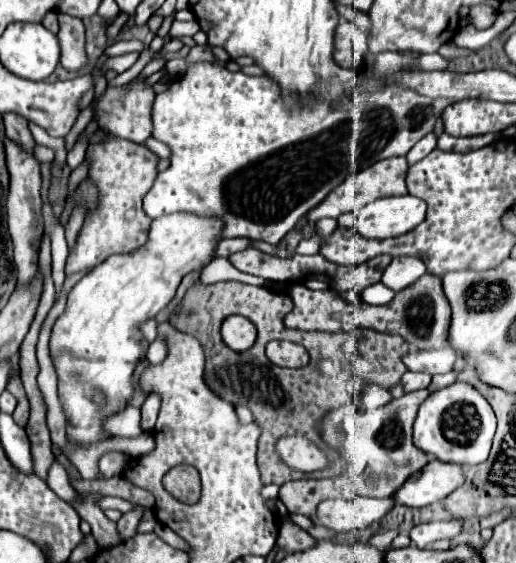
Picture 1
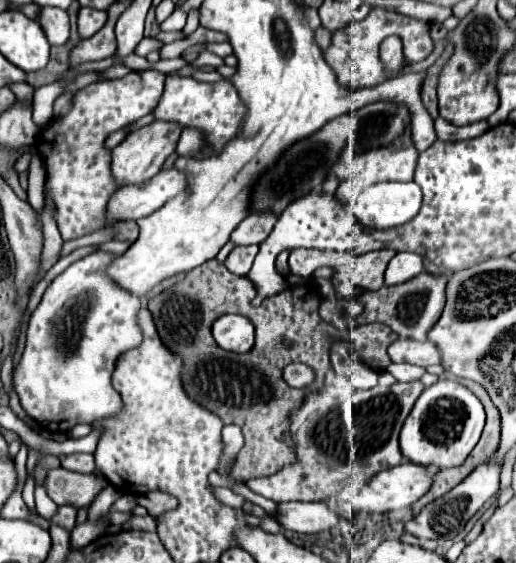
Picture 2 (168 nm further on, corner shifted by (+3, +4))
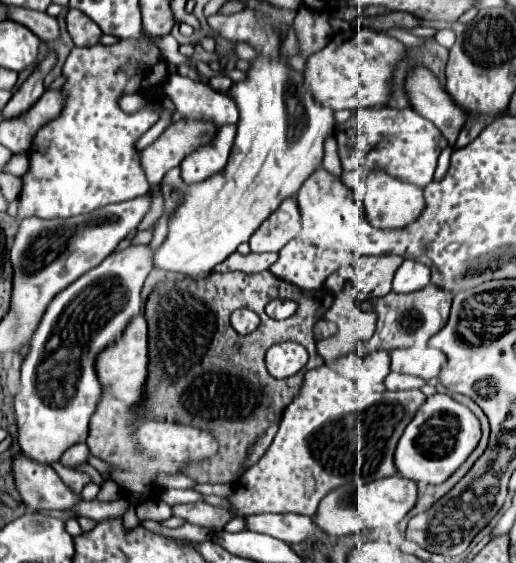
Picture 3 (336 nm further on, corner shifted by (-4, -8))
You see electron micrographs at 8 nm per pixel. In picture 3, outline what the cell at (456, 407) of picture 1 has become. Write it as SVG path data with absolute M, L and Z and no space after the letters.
M434 394L420 406L414 420L404 430L394 454L396 468L400 476L418 484L442 484L474 452L480 436L480 420L470 408L456 402L448 394Z

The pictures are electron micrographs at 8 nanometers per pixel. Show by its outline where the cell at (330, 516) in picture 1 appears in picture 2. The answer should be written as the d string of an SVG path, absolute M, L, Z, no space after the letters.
M283 502L277 504L273 516L281 528L299 534L317 534L339 522L339 516L325 502Z

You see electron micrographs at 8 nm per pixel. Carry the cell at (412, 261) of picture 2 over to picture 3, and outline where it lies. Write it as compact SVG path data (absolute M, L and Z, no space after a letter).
M404 260L404 264L398 268L394 282L392 282L392 292L416 292L430 284L430 268L416 262L416 260Z

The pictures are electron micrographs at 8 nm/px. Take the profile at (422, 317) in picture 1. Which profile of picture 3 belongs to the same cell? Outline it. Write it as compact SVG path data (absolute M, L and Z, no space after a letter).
M428 284L422 290L416 290L412 294L386 294L382 298L374 298L372 302L372 310L378 316L376 322L376 332L374 336L364 342L368 352L374 350L396 350L396 348L406 348L406 346L414 346L414 344L426 344L436 332L440 332L440 328L444 328L444 324L448 322L448 314L450 314L450 304L452 304L452 292L436 288L434 284Z

